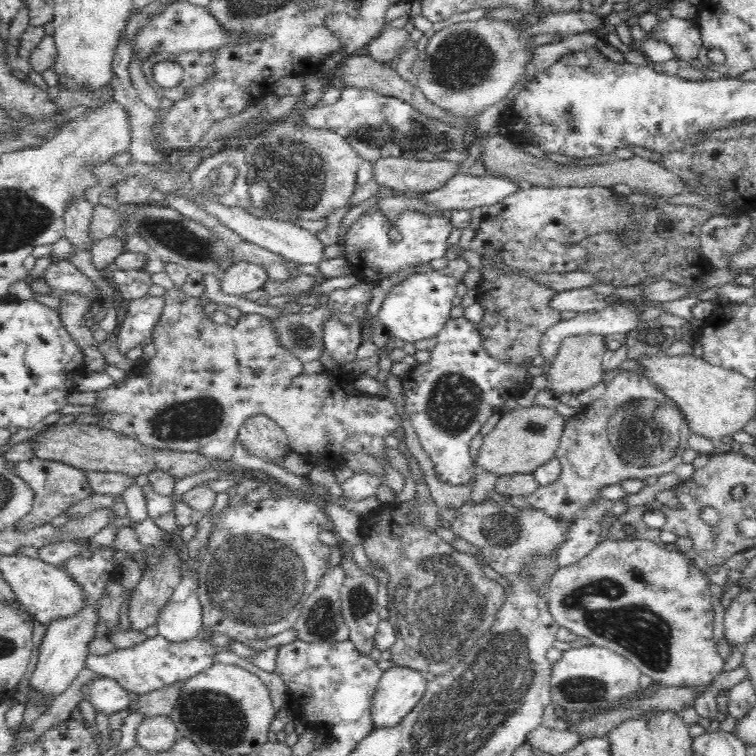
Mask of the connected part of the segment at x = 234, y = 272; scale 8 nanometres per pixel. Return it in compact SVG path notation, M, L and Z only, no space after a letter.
M237 261L219 276L221 290L230 295L242 296L260 289L268 280L266 267L246 261Z

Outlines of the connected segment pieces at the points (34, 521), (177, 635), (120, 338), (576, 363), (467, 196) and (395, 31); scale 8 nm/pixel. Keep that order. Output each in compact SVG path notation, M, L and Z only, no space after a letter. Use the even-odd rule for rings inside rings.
M38 457L32 460L22 460L14 464L13 470L16 476L26 481L34 491L34 506L32 510L14 524L14 529L27 531L52 522L52 518L64 514L70 506L82 502L84 498L93 494L93 488L89 485L86 471L80 470L55 460L42 460Z
M185 564L183 578L180 585L173 593L171 600L162 608L159 615L157 626L158 635L166 638L169 642L188 642L196 636L201 636L203 630L203 609L198 597L199 590L199 569L191 570Z
M150 294L129 302L127 314L116 336L122 355L126 355L129 348L138 346L144 340L150 340L152 330L156 328L162 316L164 304L163 296L151 296Z
M580 334L580 336L564 338L564 342L562 342L554 361L545 370L548 382L547 387L557 396L561 394L576 395L588 390L588 388L592 388L592 386L601 381L604 354L604 336Z
M456 173L448 182L436 190L418 194L418 198L432 204L437 210L472 210L504 200L516 194L523 183L504 177L479 177Z
M386 24L379 35L367 45L368 55L380 63L392 64L398 59L398 52L410 40L410 35L403 28L394 28Z

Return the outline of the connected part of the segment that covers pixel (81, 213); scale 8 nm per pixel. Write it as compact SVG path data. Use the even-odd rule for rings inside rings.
M74 198L64 214L65 236L78 250L91 250L94 239L90 237L90 226L94 215L94 205L86 198Z

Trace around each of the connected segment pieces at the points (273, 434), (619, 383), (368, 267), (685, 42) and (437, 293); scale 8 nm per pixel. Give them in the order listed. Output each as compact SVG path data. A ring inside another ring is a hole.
M264 413L247 418L237 438L249 453L268 462L284 458L290 447L284 429Z
M618 371L618 374L606 384L606 392L602 396L595 400L594 402L586 405L582 410L578 410L575 415L572 415L568 418L567 423L565 424L561 441L557 451L555 452L555 457L561 462L561 473L560 478L549 484L547 487L538 487L530 496L527 496L527 501L532 507L537 508L538 510L543 510L548 516L555 518L556 520L563 520L564 522L572 522L577 517L581 515L584 506L589 504L594 500L594 498L600 497L600 490L604 486L612 486L612 484L620 484L622 480L644 480L649 476L662 476L663 474L668 474L668 472L673 472L674 468L678 464L682 463L682 458L684 451L689 448L687 445L687 440L690 435L688 420L684 418L680 409L676 406L676 403L673 400L670 400L667 396L664 396L664 393L656 388L652 382L648 380L642 374L635 373L634 371Z
M374 206L368 208L357 222L348 230L343 240L338 244L349 262L352 273L367 285L390 278L390 274L398 272L408 266L430 263L435 258L442 258L447 251L446 240L454 226L451 220L444 216L427 216L418 211L406 210L396 218L396 230L402 236L400 242L394 242L388 237L391 222Z
M661 15L659 25L646 35L667 42L673 48L676 59L686 60L688 64L697 63L703 42L696 20Z
M436 270L408 275L386 295L376 318L386 331L404 342L415 343L437 336L450 318L458 283L453 276L444 276Z

